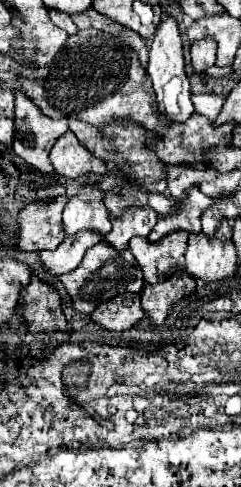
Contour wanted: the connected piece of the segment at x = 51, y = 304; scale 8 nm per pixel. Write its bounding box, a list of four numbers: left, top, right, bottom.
[20,276,68,334]

